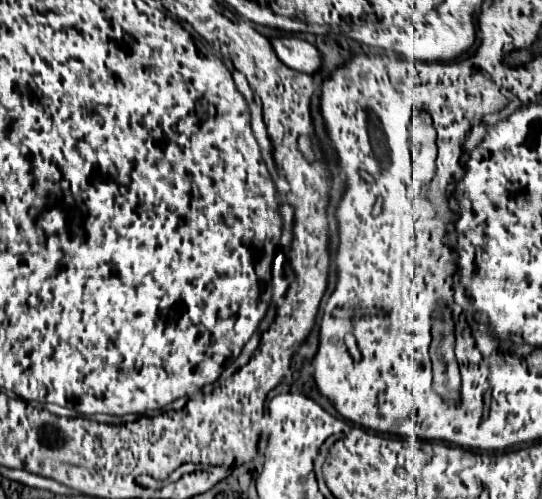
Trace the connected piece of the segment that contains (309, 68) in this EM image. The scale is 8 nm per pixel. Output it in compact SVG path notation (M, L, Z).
M276 37L276 39L272 39L272 45L274 45L274 51L280 57L280 61L296 71L316 73L322 67L320 51L304 39Z

